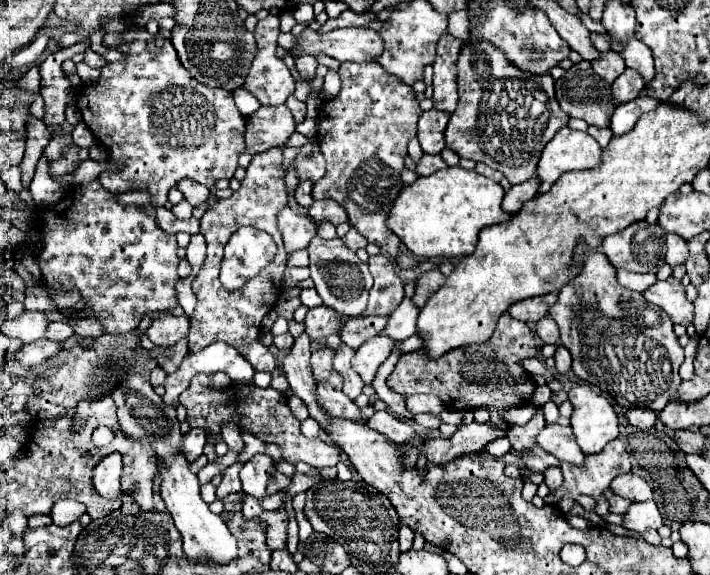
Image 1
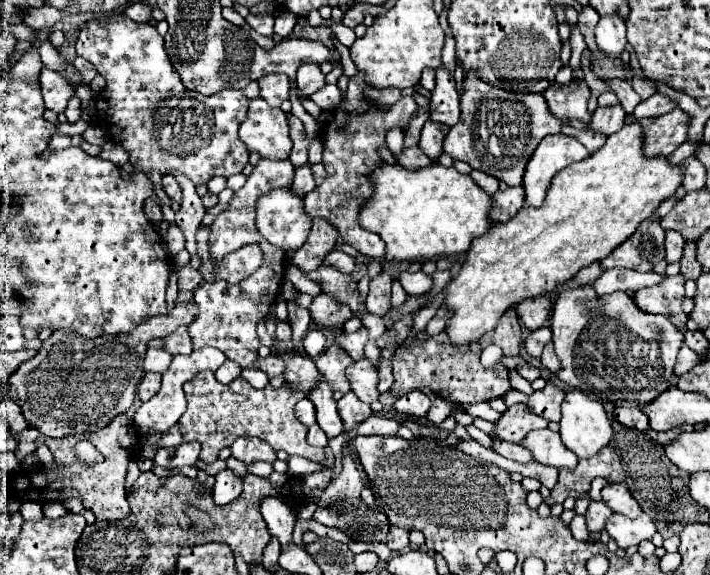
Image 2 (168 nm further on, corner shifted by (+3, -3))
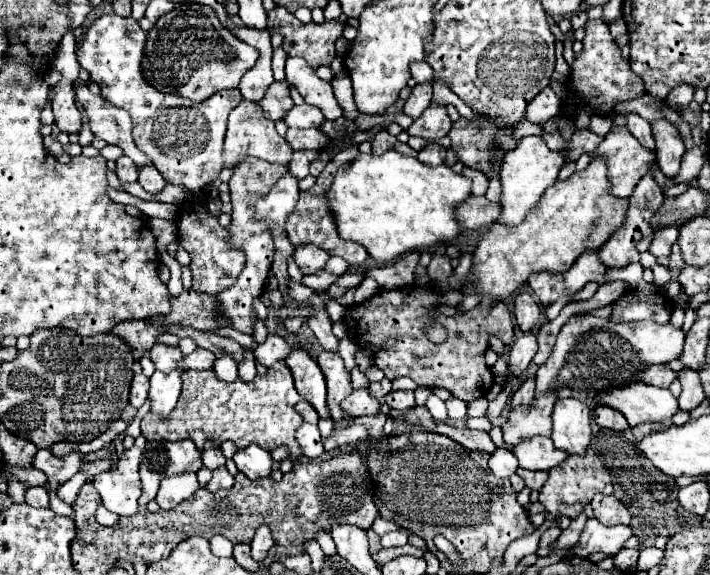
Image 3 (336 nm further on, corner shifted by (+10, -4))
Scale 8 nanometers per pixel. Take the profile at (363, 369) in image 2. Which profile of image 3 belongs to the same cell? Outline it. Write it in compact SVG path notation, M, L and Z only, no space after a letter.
M364 388L364 390L354 390L350 396L346 396L342 400L342 410L344 412L350 412L350 416L358 418L358 416L372 416L372 414L378 414L380 410L380 404L376 398L370 396L370 392Z

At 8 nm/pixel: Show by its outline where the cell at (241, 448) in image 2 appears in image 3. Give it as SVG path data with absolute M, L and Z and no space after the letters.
M252 444L244 450L238 450L234 456L234 462L238 466L238 470L250 478L250 480L260 480L260 478L268 478L272 472L272 456L270 452L262 450L260 446Z

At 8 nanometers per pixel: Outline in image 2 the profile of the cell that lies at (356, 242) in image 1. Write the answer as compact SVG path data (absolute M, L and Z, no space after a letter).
M339 249L331 251L331 253L325 257L325 263L333 265L333 267L345 271L345 273L351 273L351 271L355 269L355 257L351 257L351 255L347 255L347 253L339 251Z

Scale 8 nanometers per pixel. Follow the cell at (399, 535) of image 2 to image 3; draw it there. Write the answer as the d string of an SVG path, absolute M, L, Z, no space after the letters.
M394 530L394 532L388 532L382 536L382 546L384 548L392 548L392 546L404 546L408 542L408 534L400 532L400 530Z

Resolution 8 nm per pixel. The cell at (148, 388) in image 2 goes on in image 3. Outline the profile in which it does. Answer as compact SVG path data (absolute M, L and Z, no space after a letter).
M144 374L134 376L132 380L132 390L130 390L130 404L134 408L140 408L148 398L148 378Z

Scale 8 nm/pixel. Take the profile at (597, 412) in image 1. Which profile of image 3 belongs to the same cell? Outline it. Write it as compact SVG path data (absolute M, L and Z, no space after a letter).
M576 398L558 400L552 420L554 430L550 438L554 446L568 454L586 454L586 446L592 438L590 408Z

